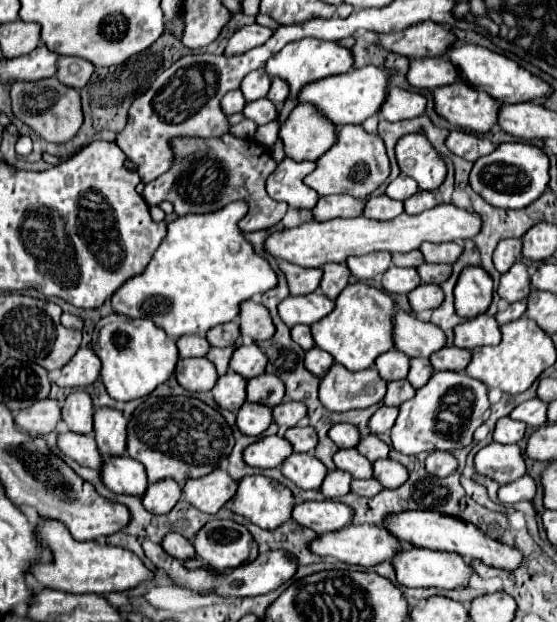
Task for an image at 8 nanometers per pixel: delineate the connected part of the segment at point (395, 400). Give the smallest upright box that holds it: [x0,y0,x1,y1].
[383,379,415,405]

